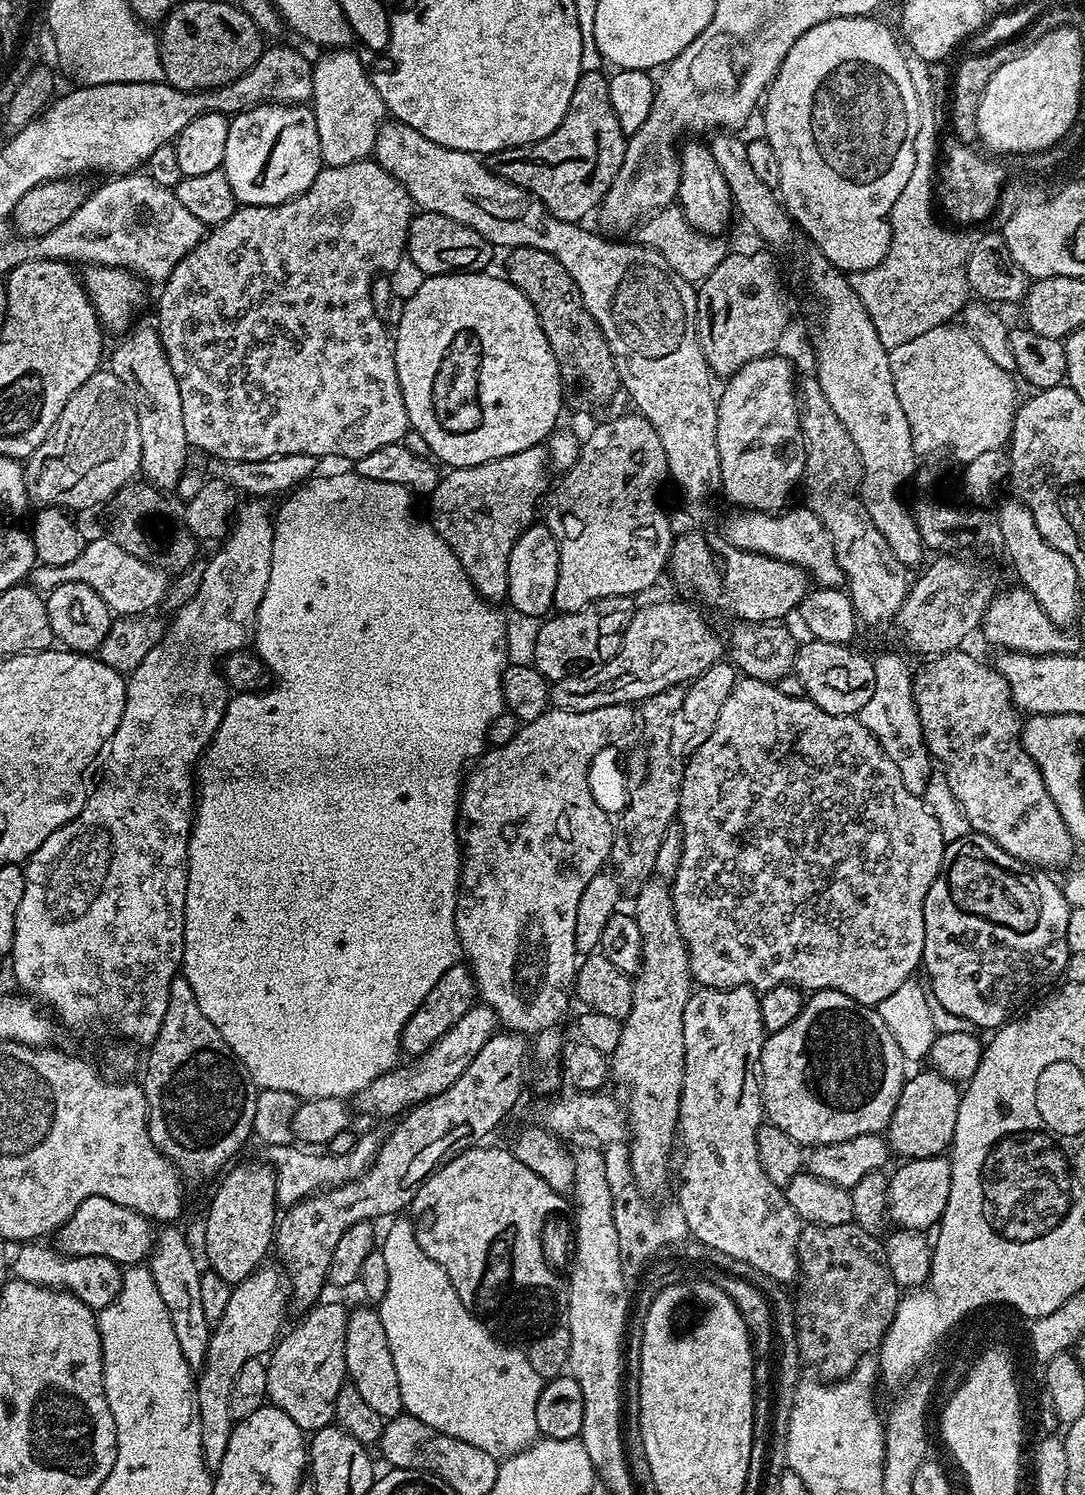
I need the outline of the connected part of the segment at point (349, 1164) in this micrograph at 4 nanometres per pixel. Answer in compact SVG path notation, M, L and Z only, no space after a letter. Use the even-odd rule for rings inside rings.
M368 1132L363 1136L363 1134L357 1135L356 1145L348 1154L342 1154L341 1156L332 1156L329 1154L322 1154L319 1156L319 1151L309 1150L304 1146L293 1146L291 1143L278 1145L273 1144L267 1149L268 1156L267 1159L270 1161L272 1168L275 1169L277 1192L276 1198L281 1205L291 1206L299 1202L299 1200L305 1200L306 1197L311 1196L313 1192L321 1191L329 1186L335 1186L338 1184L348 1184L351 1180L356 1180L364 1172L368 1171L368 1167L376 1162L376 1155L380 1149L382 1140L378 1135L375 1136L374 1133Z

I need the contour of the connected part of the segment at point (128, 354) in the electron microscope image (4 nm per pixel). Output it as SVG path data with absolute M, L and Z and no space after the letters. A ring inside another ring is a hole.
M151 323L138 324L119 337L121 340L112 352L110 371L128 387L136 407L138 431L142 437L140 472L143 479L156 488L171 490L179 486L190 453L186 425L182 423L182 394L174 370L170 370L159 331Z

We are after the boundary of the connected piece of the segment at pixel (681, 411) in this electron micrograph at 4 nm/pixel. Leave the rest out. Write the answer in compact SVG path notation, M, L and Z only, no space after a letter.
M395 118L389 119L387 122L381 124L378 130L378 138L376 139L374 159L377 164L382 166L382 170L386 170L391 176L398 178L398 182L402 182L402 186L410 194L413 205L415 205L419 211L433 212L434 214L442 214L446 218L454 218L454 222L462 222L462 226L470 226L470 230L478 230L478 234L482 234L482 238L486 238L497 249L533 248L534 250L542 250L546 254L558 258L558 262L562 262L562 267L566 269L566 274L570 274L570 278L574 278L574 282L578 286L578 290L584 299L586 310L590 310L594 322L598 322L598 326L610 346L612 357L616 363L616 369L620 375L623 391L628 391L629 398L636 403L635 411L639 413L639 415L645 416L650 422L650 426L654 426L654 430L658 430L658 438L662 438L662 450L666 450L668 474L671 483L676 483L677 486L680 487L681 494L684 495L685 510L696 520L706 519L712 512L712 495L714 495L715 492L719 493L722 488L720 482L720 459L718 458L718 410L716 409L718 392L717 389L712 389L714 373L705 362L704 356L700 353L700 335L696 333L697 289L693 287L690 281L686 278L682 278L682 274L673 272L670 262L666 262L666 258L662 258L662 254L658 254L652 248L645 248L644 245L639 242L631 242L632 244L615 244L612 240L603 240L596 232L587 232L586 229L580 228L584 226L581 226L579 223L554 218L554 214L544 211L544 204L538 197L532 195L531 192L526 191L524 188L519 188L517 184L512 184L508 180L503 180L501 176L497 176L477 153L450 150L446 146L438 146L438 142L430 142L430 138L418 134L418 130L401 124L400 121Z

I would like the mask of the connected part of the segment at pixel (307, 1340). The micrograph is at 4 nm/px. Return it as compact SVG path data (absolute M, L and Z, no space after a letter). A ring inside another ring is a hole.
M317 1303L307 1309L293 1332L285 1331L267 1357L266 1390L271 1407L294 1418L305 1434L327 1428L335 1421L338 1394L346 1387L346 1322L349 1309L340 1304Z

